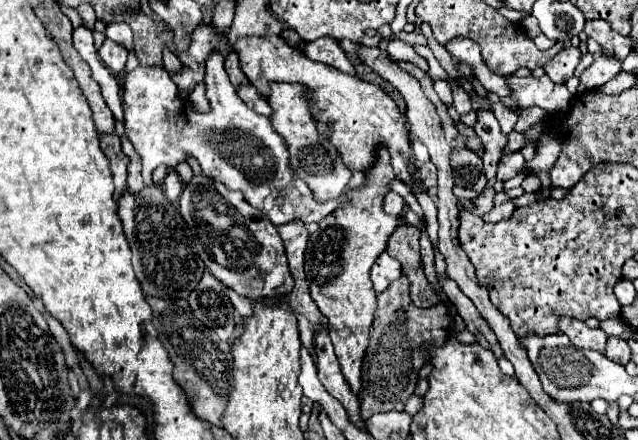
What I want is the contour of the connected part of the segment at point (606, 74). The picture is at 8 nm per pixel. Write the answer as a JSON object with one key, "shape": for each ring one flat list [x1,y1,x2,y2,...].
{"shape":[[596,55,594,63,582,71,578,91,592,91,602,87,606,81,610,81,614,75,620,73,620,61,604,55]]}

